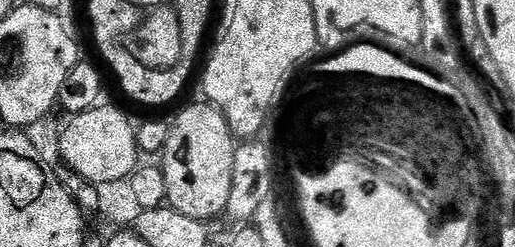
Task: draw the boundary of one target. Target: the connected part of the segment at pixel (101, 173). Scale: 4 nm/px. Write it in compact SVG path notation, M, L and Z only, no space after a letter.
M100 105L92 111L70 116L66 121L67 128L59 135L59 155L69 170L77 172L88 183L96 185L126 180L136 170L139 163L137 161L141 159L141 152L135 140L136 124L131 123L130 117L125 112L118 111L115 107Z

